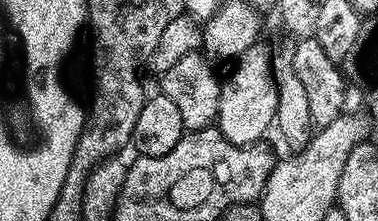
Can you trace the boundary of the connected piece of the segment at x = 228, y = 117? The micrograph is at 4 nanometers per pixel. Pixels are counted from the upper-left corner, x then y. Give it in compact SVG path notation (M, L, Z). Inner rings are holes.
M263 44L251 46L247 52L241 54L236 66L223 79L218 100L216 122L222 136L235 146L251 146L259 143L260 138L269 129L273 129L278 108L278 92L276 80L272 77L272 60L270 50Z

